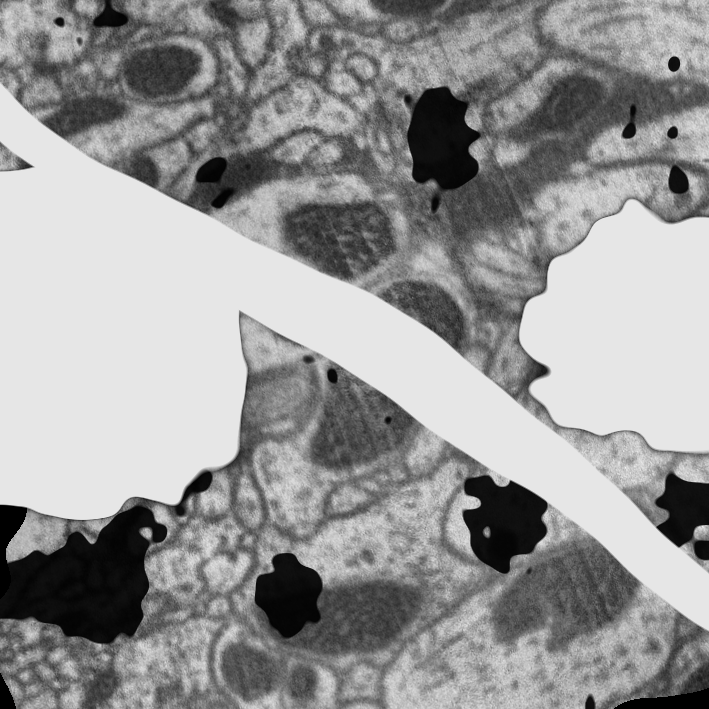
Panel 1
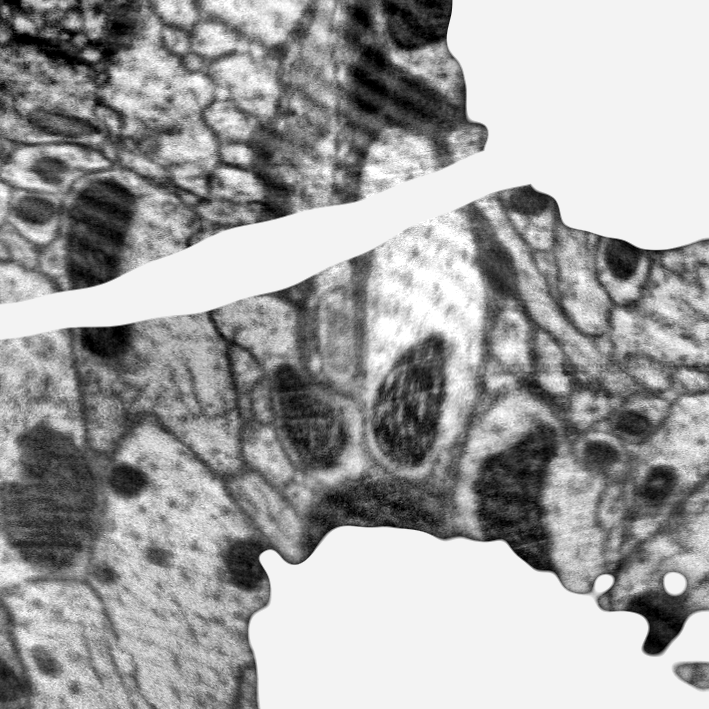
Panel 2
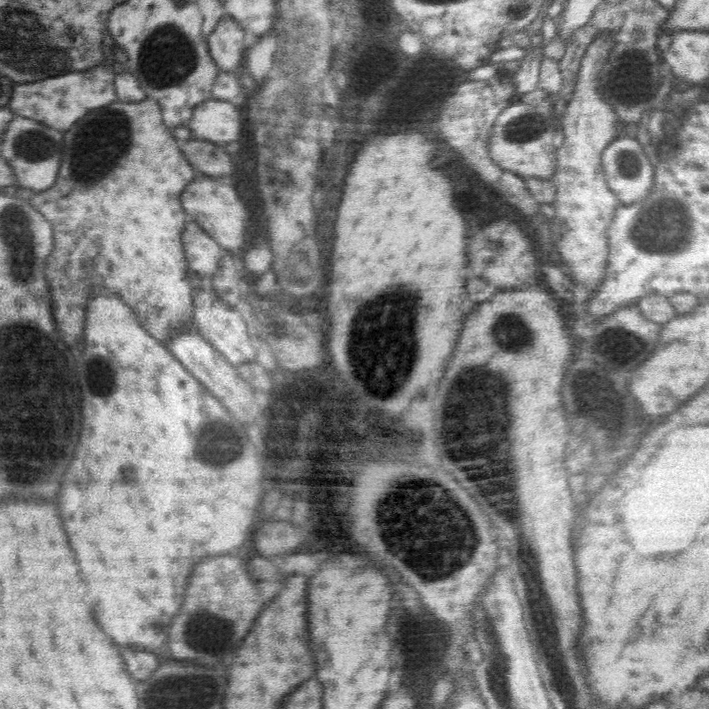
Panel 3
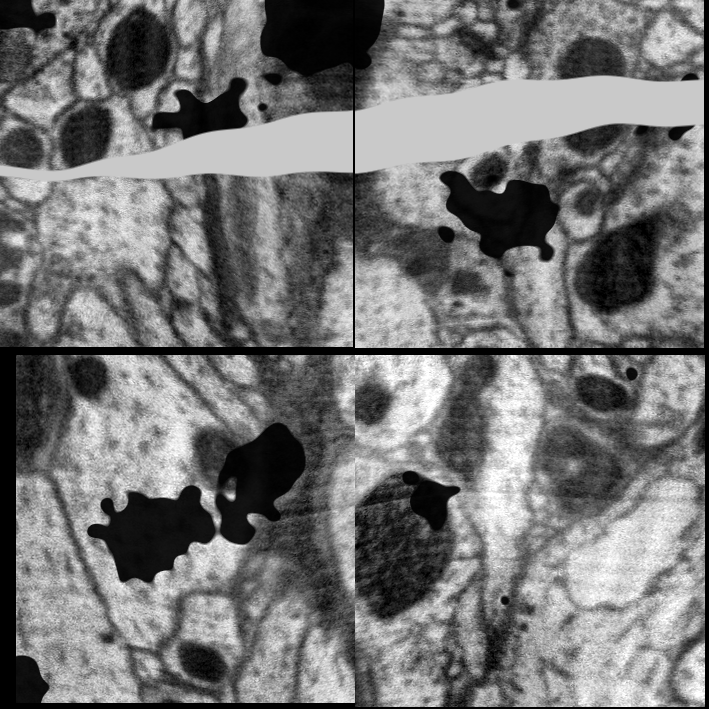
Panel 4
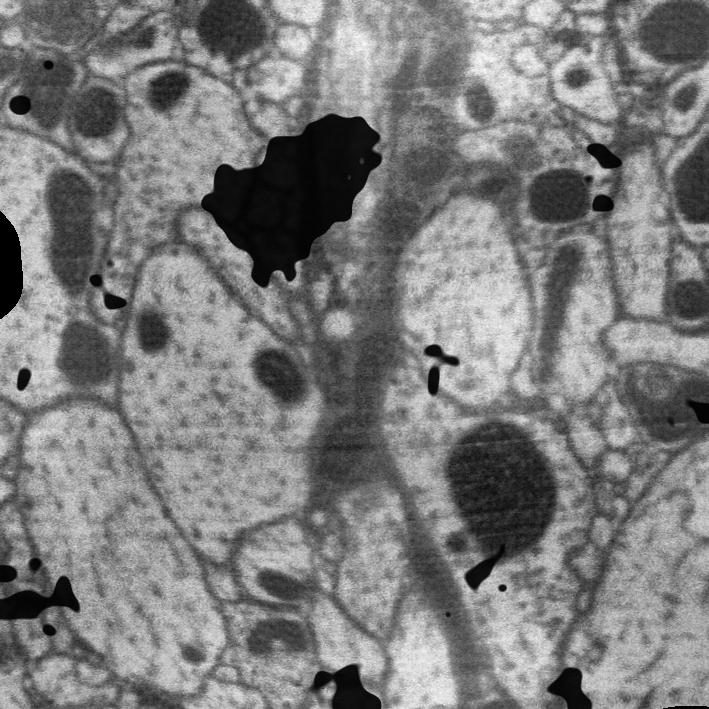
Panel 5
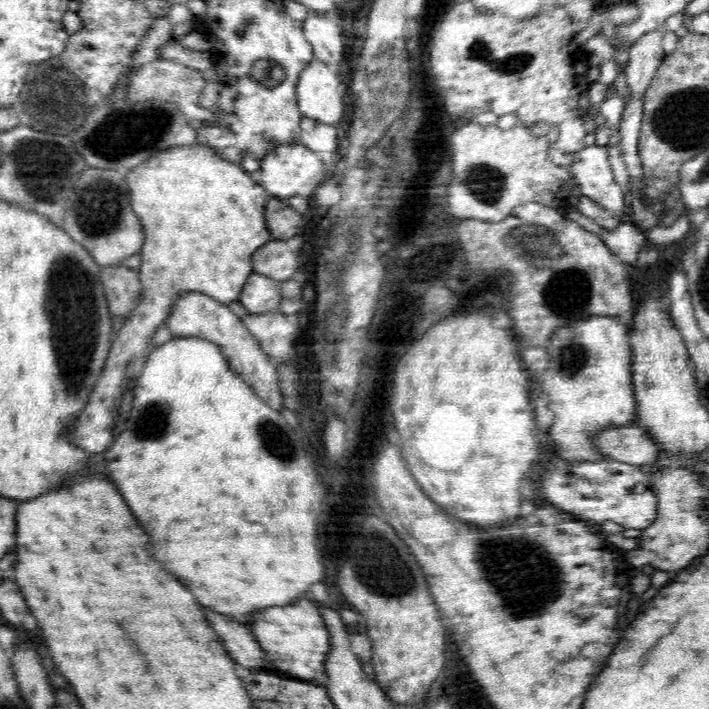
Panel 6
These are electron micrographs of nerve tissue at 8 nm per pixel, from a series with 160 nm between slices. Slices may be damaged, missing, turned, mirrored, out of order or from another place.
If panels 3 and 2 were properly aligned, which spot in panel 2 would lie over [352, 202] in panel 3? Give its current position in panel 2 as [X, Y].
[380, 282]

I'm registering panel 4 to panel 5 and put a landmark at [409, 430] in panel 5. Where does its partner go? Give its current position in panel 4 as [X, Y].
[337, 494]

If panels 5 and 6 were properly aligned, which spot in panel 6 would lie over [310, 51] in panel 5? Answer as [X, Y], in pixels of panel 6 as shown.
[333, 153]

